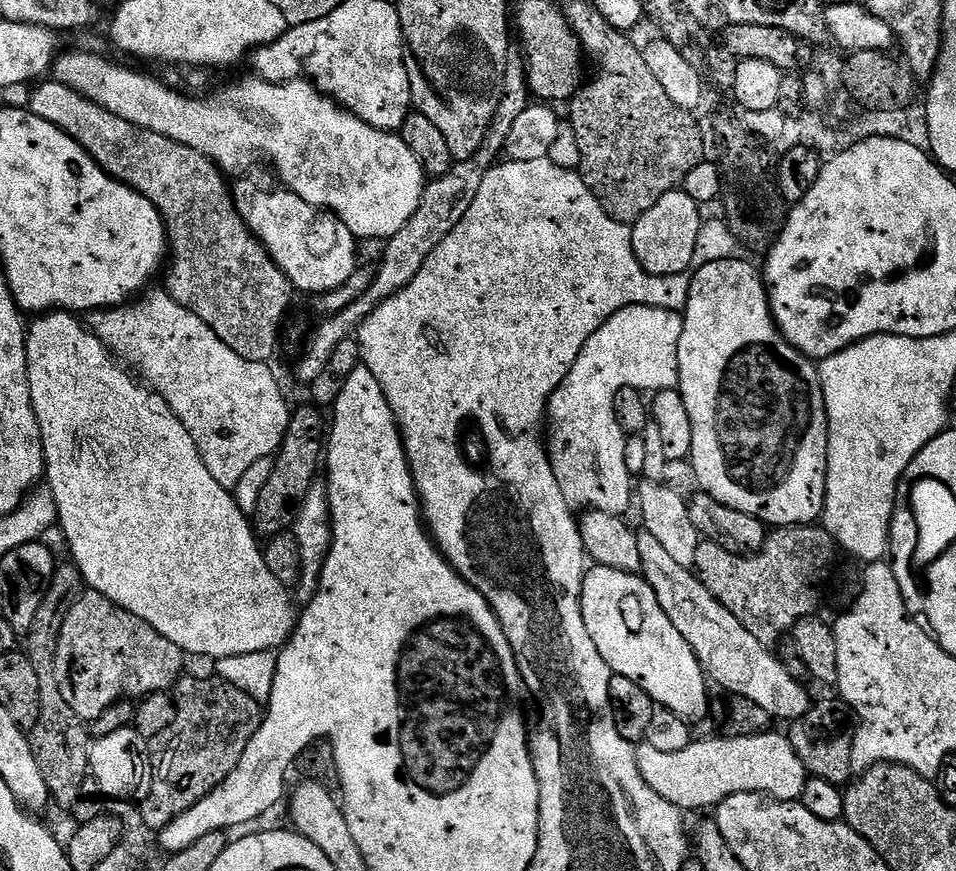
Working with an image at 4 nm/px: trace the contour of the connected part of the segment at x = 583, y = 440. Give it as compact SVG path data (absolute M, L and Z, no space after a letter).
M635 304L618 310L618 314L590 334L590 342L586 342L578 354L578 362L574 362L570 374L566 374L558 390L549 396L546 413L548 460L552 464L554 478L558 478L558 486L562 486L566 502L573 509L620 516L631 504L633 507L634 475L626 468L625 461L628 436L618 426L618 418L614 418L614 398L623 388L638 388L645 394L661 389L679 389L678 342L682 338L683 325L681 313L654 306Z

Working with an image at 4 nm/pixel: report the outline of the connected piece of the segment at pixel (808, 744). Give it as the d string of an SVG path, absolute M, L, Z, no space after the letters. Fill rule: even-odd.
M839 699L820 700L811 705L806 714L791 721L786 735L794 746L794 754L802 762L809 777L825 780L837 786L844 786L853 779L852 770L852 733L854 731L850 712Z

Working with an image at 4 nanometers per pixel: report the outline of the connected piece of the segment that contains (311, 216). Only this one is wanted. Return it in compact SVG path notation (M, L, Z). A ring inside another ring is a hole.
M252 178L241 179L244 181L235 185L236 208L246 226L260 239L270 258L274 258L286 278L292 281L297 293L332 291L356 272L358 241L333 212L310 206L310 202L302 202L302 198L289 188L259 188L248 179Z

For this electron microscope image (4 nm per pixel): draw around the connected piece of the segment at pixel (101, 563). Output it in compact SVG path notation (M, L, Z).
M53 310L37 315L33 320L36 321L33 324L31 321L26 328L26 370L30 378L30 398L34 402L34 414L42 430L46 488L56 503L58 528L64 531L64 536L68 539L68 548L73 556L71 559L84 575L85 585L91 591L101 592L106 598L110 598L110 602L130 610L130 614L150 622L150 626L154 626L154 630L158 630L162 638L170 638L170 642L174 642L174 646L178 646L189 657L212 656L211 659L217 661L234 654L254 654L283 648L296 631L297 605L286 585L278 582L274 574L270 574L261 541L249 517L236 505L233 493L214 482L214 474L210 474L210 470L202 463L202 454L198 454L198 446L194 446L190 430L182 426L174 410L170 410L170 406L160 395L141 383L123 363L113 359L108 347L92 333L92 329L79 315Z

